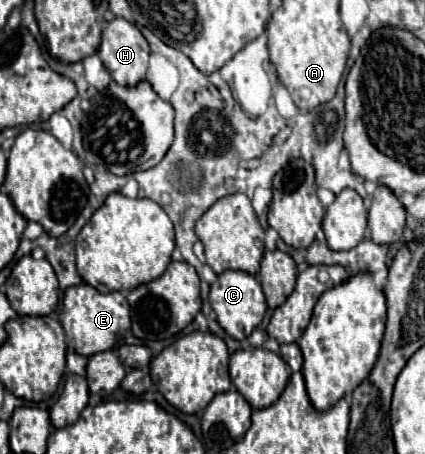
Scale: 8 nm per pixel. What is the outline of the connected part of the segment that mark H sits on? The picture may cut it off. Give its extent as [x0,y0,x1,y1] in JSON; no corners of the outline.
[97,18,149,86]

